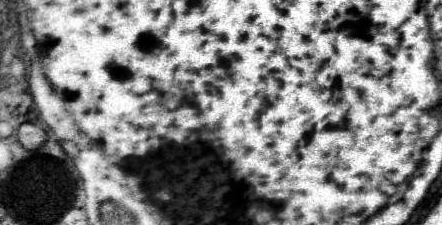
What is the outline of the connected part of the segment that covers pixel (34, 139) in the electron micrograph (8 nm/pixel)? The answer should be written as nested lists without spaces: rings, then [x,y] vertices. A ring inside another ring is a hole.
[[[22,123],[18,129],[18,141],[28,149],[36,151],[46,141],[46,131],[36,123]]]

